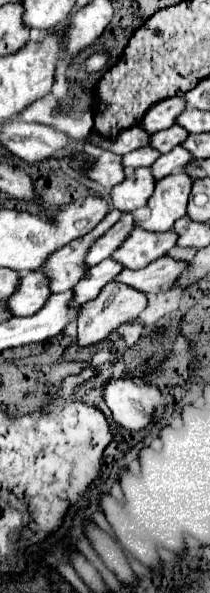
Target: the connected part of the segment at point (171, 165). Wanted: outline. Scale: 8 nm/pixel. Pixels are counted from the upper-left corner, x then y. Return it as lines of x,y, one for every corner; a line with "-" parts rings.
181,146
173,148
169,154
159,156
157,162
151,166
153,178
155,178
155,180
161,180
161,178
165,178
165,176
169,176
169,174
173,174
173,172
177,172
177,170
183,170
183,168
185,168
185,162
189,162
191,158
193,158
193,156
191,156
187,150
183,150

